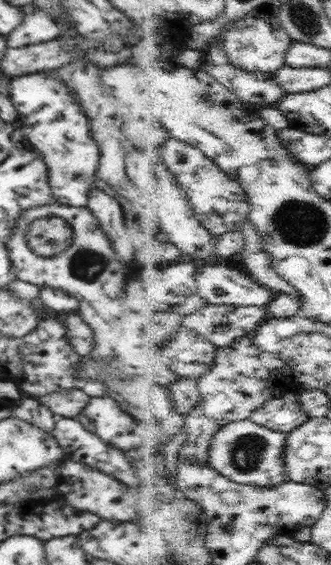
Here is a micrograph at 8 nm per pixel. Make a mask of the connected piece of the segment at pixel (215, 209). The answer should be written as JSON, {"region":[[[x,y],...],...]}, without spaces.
{"region":[[[172,137],[158,149],[167,166],[177,176],[180,186],[188,193],[195,206],[197,218],[216,236],[228,232],[241,231],[245,221],[251,216],[251,200],[242,186],[242,182],[235,180],[227,171],[219,166],[201,147],[186,143],[180,138]]]}

